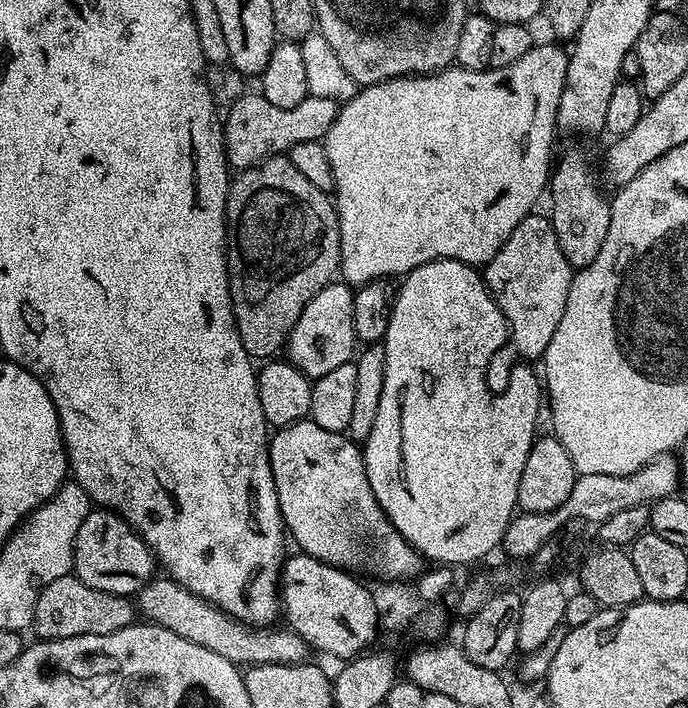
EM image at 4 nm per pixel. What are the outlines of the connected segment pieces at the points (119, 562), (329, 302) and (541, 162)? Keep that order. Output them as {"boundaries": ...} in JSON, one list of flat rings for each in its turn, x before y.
{"boundaries":[[[102,507,89,511,82,526,78,526,72,559,74,561,74,574,79,580,86,582,86,586,94,586,94,590,102,590,115,596,127,596,129,598,135,597,140,589,153,579,155,572,152,571,157,571,158,568,156,557,152,555,152,551,148,549,144,539,119,514]],[[328,283,322,291,314,294,314,298,310,298,306,310,302,310,298,322,294,322,294,330,290,330,288,335,286,359,309,378,330,374,330,370,349,363,358,348,354,334,353,289,347,283,336,283]],[[537,43,526,54,522,54,518,62,510,62,510,66,501,68,488,66,485,67,485,72,449,66,443,72,433,72,426,76,395,76,393,80,361,87,356,95,339,105,334,122,324,135,322,143,334,174,334,203,340,227,339,275,349,285,359,286,385,278,403,278,431,260,457,260,463,264,483,266,492,261,494,254,498,254,506,238,514,234,514,226,518,226,518,222,522,222,522,218,526,218,535,209,532,207,535,206,536,199,543,192,545,195,550,184,550,169,554,164,552,139,558,136,556,115,568,65,568,52,560,49,563,47,559,43,551,43]]]}

